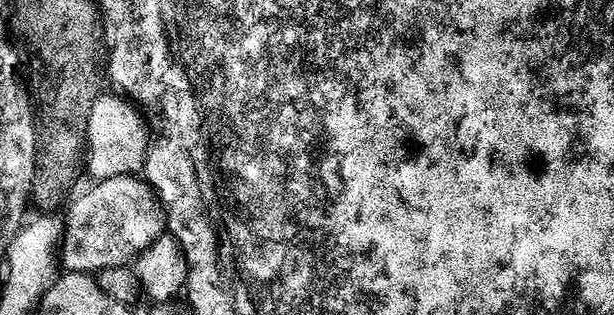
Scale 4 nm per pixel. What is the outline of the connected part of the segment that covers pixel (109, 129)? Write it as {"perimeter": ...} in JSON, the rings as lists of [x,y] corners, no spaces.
{"perimeter":[[[104,91],[93,102],[89,113],[86,169],[99,180],[114,175],[137,174],[145,166],[149,126],[141,110],[131,100],[122,97]]]}

